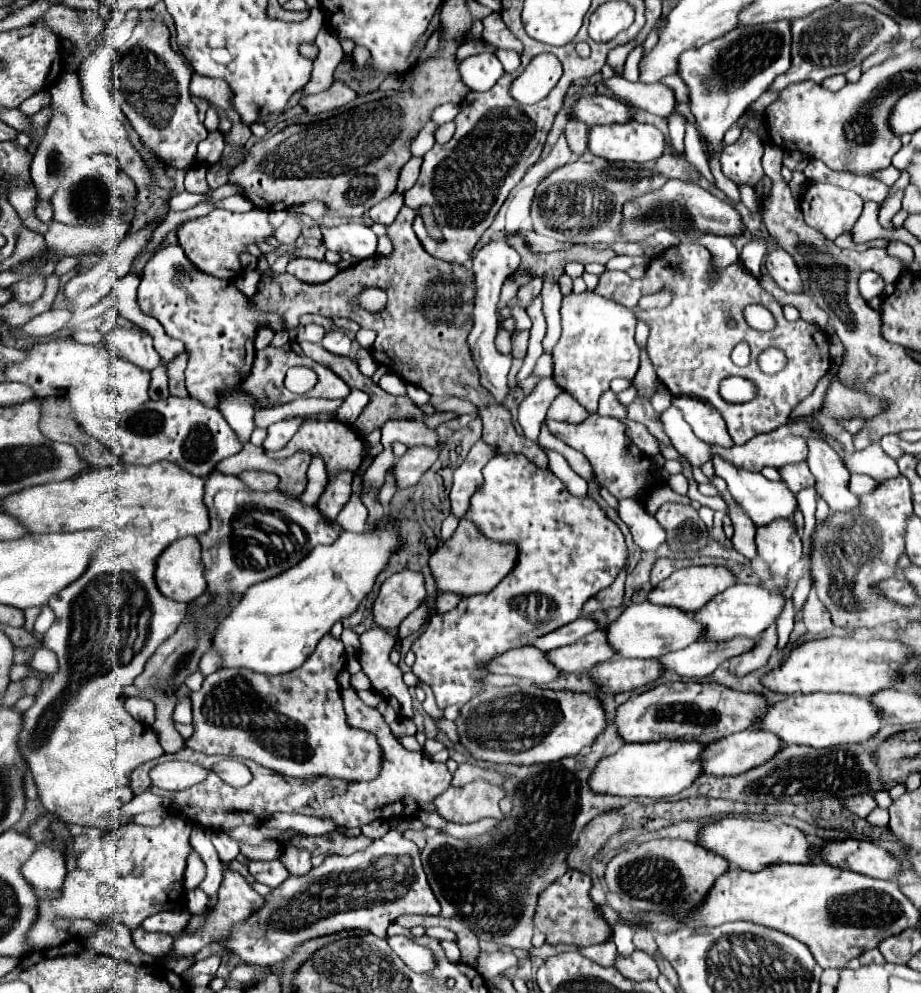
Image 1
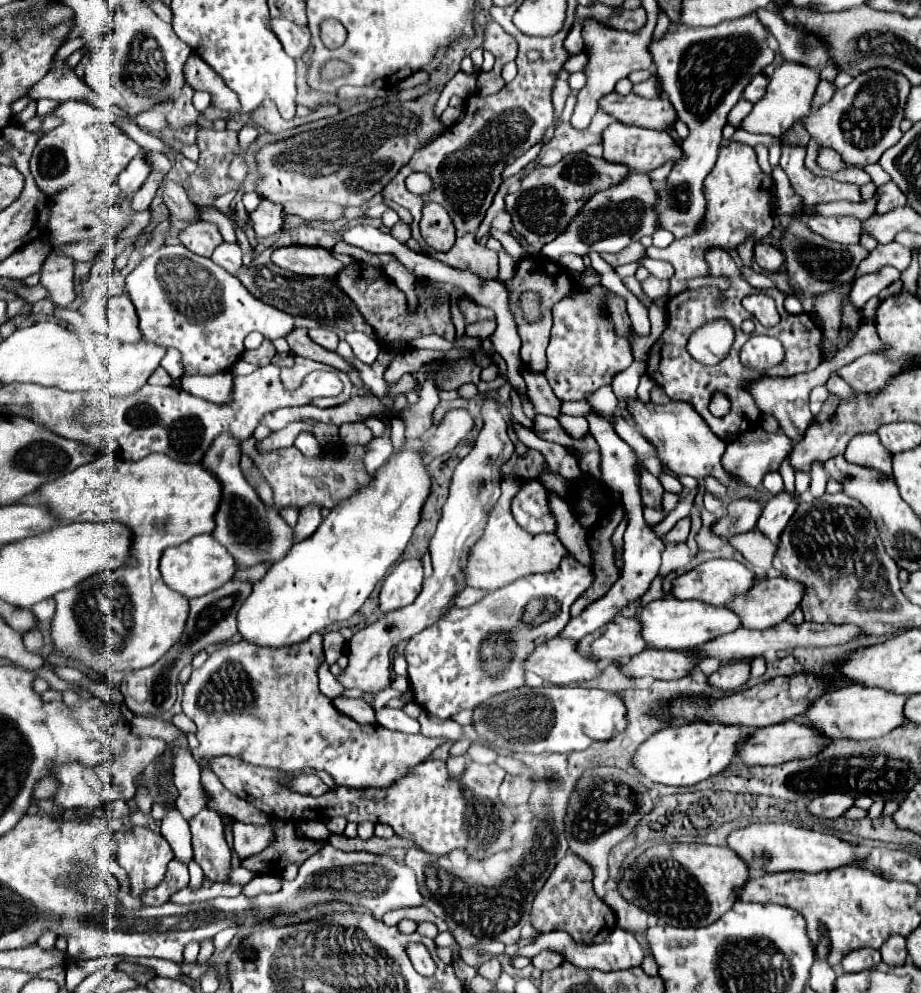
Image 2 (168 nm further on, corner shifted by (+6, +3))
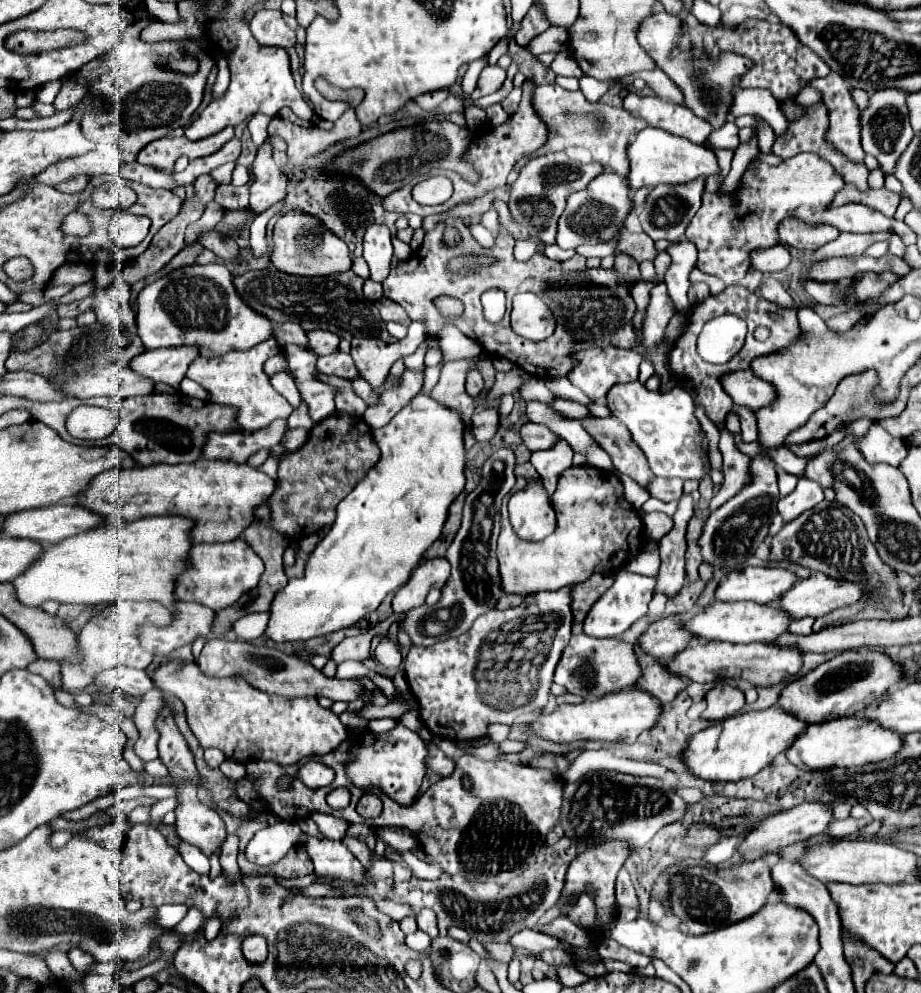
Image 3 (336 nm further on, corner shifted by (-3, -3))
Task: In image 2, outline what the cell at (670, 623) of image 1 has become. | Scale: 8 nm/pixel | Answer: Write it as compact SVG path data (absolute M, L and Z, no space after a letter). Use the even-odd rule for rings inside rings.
M659 598L649 604L643 604L639 614L641 636L649 648L667 648L667 650L689 650L693 646L705 644L715 636L733 632L741 626L739 618L727 608L715 608L699 600L677 600L677 598Z

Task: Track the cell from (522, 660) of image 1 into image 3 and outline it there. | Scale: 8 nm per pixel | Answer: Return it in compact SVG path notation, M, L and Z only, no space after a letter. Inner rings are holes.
M578 634L570 638L568 646L562 652L562 660L558 662L554 682L566 686L570 694L576 694L584 700L592 700L592 698L602 698L604 694L630 688L640 680L640 676L642 676L642 670L638 664L634 644L628 644L616 638L596 640L586 634Z

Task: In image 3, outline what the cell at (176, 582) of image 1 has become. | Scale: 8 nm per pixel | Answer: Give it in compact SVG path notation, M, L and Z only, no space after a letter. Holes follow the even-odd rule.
M240 538L222 544L194 544L188 554L188 570L176 584L176 598L184 602L198 602L216 612L224 606L232 606L232 602L246 594L246 590L256 588L262 572L264 562L252 550L252 546Z

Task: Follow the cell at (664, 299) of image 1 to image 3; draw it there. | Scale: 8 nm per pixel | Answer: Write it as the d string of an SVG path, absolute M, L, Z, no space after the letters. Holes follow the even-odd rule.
M608 346L608 348L588 348L588 350L582 350L582 352L576 354L576 360L578 360L578 366L572 368L572 372L568 374L568 380L576 388L580 388L588 398L600 402L600 400L606 398L608 390L614 384L638 380L638 366L642 362L642 356L636 350L620 350L620 348Z

